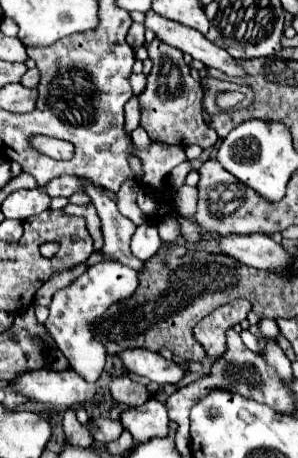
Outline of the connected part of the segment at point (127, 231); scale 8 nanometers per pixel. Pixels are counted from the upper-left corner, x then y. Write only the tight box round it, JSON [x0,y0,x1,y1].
[84,185,144,271]

